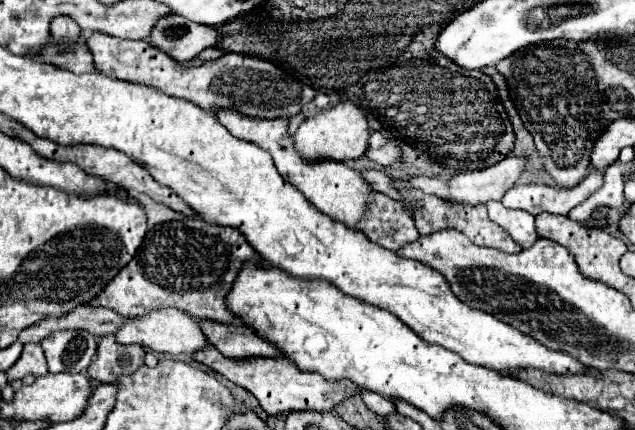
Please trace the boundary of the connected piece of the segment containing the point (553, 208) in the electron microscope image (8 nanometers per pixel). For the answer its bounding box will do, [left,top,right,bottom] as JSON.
[503,170,603,216]

